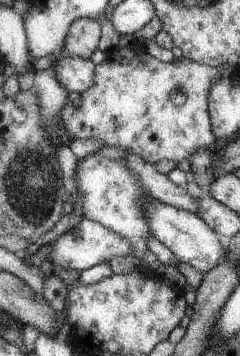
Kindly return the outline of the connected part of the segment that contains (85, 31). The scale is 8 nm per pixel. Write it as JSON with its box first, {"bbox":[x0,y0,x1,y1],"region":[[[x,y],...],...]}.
{"bbox":[65,18,101,59],"region":[[[80,18],[70,26],[65,39],[65,53],[73,58],[90,59],[101,43],[99,20]]]}

